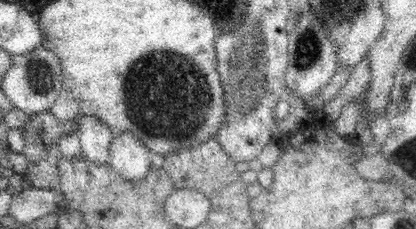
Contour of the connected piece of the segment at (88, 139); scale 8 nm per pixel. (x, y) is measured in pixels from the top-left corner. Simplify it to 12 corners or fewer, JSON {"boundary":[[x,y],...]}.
{"boundary":[[82,115],[77,134],[81,157],[108,161],[114,135],[106,123]]}

